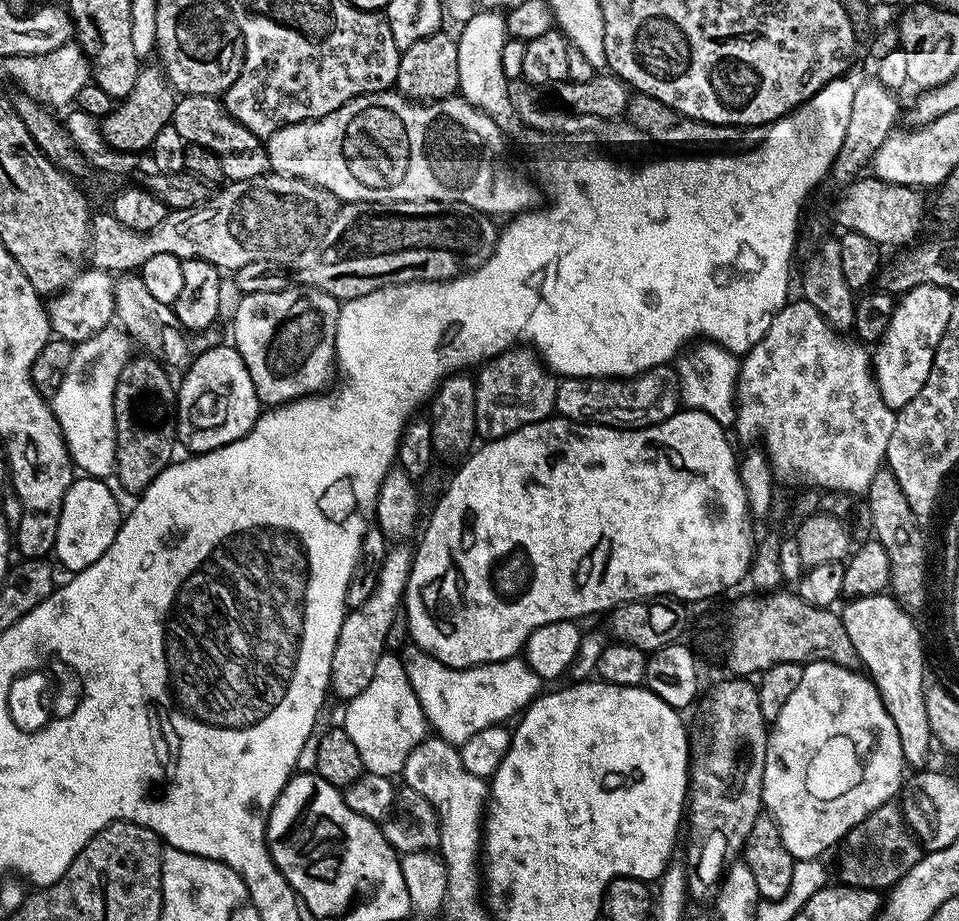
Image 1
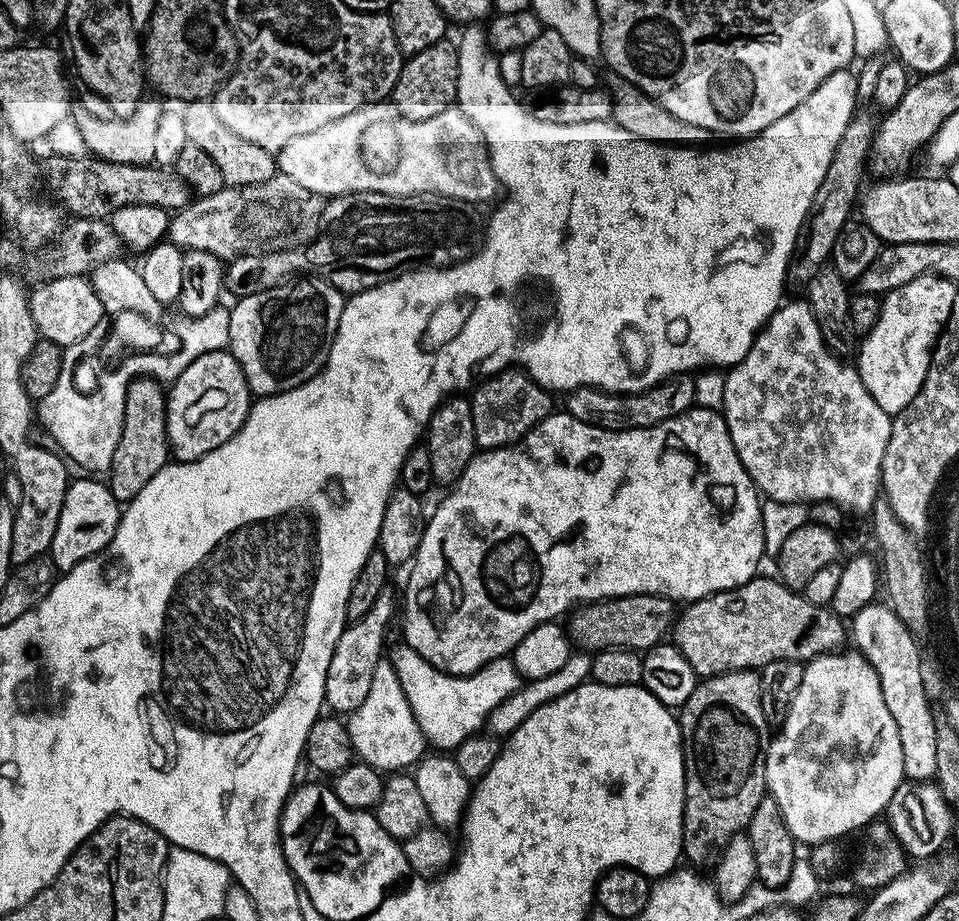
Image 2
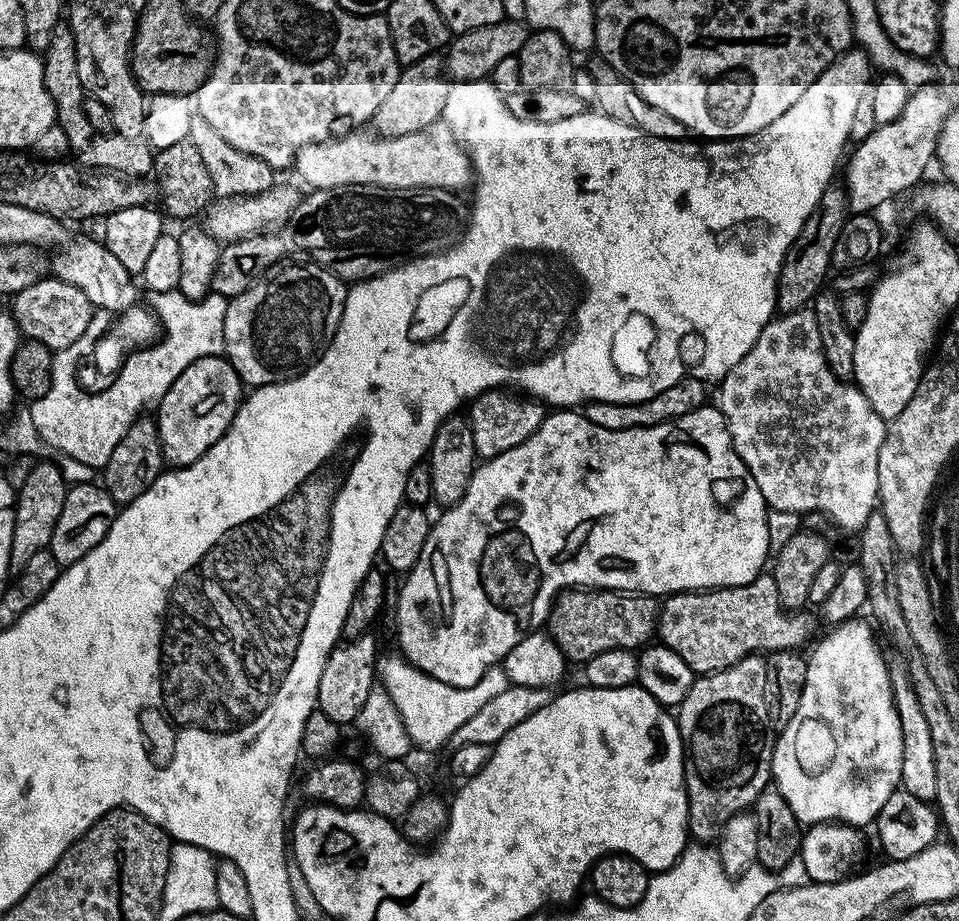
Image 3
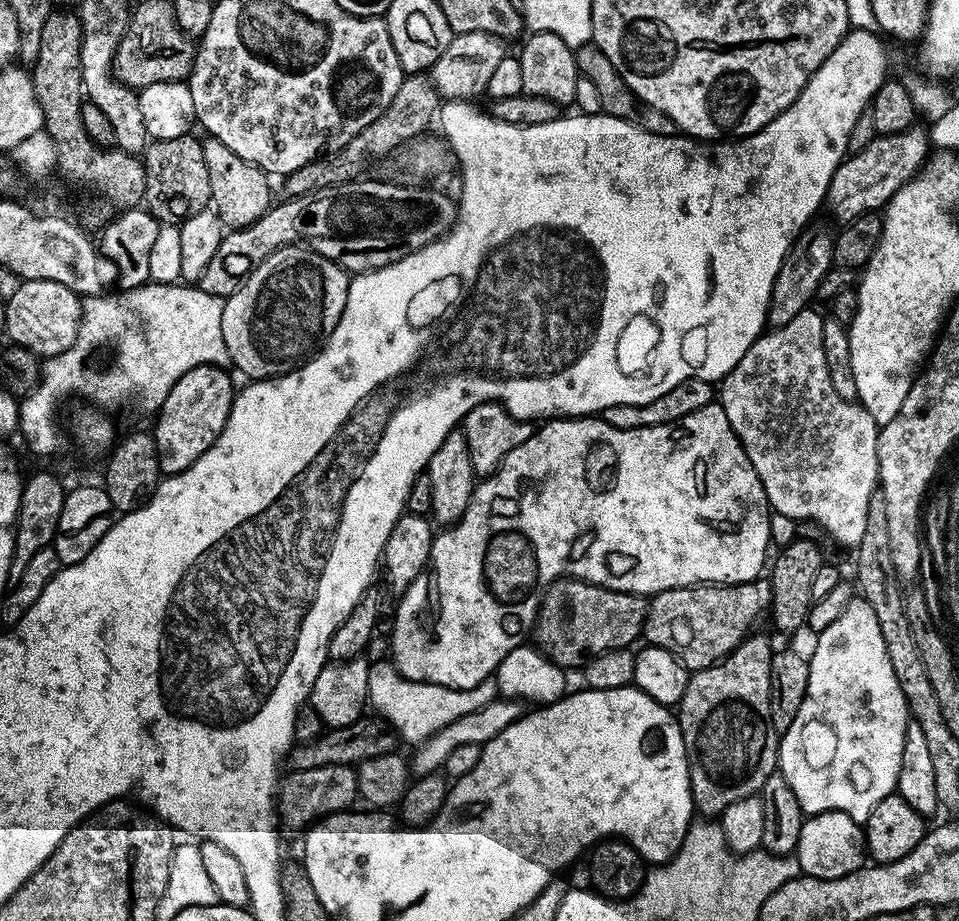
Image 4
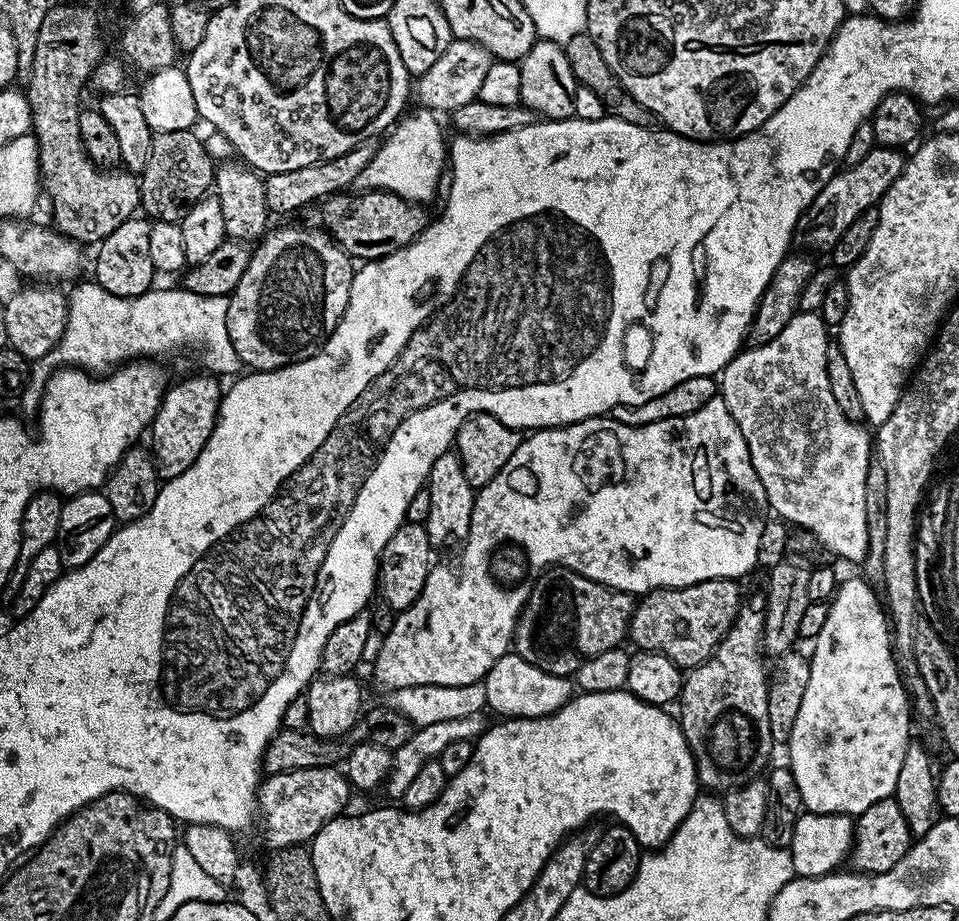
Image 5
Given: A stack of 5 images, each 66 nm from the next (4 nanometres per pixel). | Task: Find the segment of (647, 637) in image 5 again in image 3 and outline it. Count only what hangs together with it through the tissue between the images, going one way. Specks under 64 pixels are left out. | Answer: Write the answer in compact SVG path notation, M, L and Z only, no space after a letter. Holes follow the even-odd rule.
M763 572L742 586L675 592L667 597L658 608L658 640L674 650L674 654L678 654L678 658L682 658L682 662L686 662L686 666L690 666L693 673L707 674L736 665L748 655L799 649L800 644L815 632L816 624L818 625L817 615L808 611L810 610L789 614L778 598L778 586L775 585L771 573Z

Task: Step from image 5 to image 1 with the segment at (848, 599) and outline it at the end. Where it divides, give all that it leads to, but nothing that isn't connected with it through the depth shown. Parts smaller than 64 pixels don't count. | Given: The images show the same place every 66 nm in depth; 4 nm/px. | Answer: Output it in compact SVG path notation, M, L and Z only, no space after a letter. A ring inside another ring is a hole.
M814 661L804 665L802 682L786 698L782 714L771 721L762 774L762 808L775 820L782 842L795 861L823 857L827 848L835 849L845 834L866 814L889 803L906 780L906 765L894 718L886 710L880 691L863 671L852 671L834 662Z

